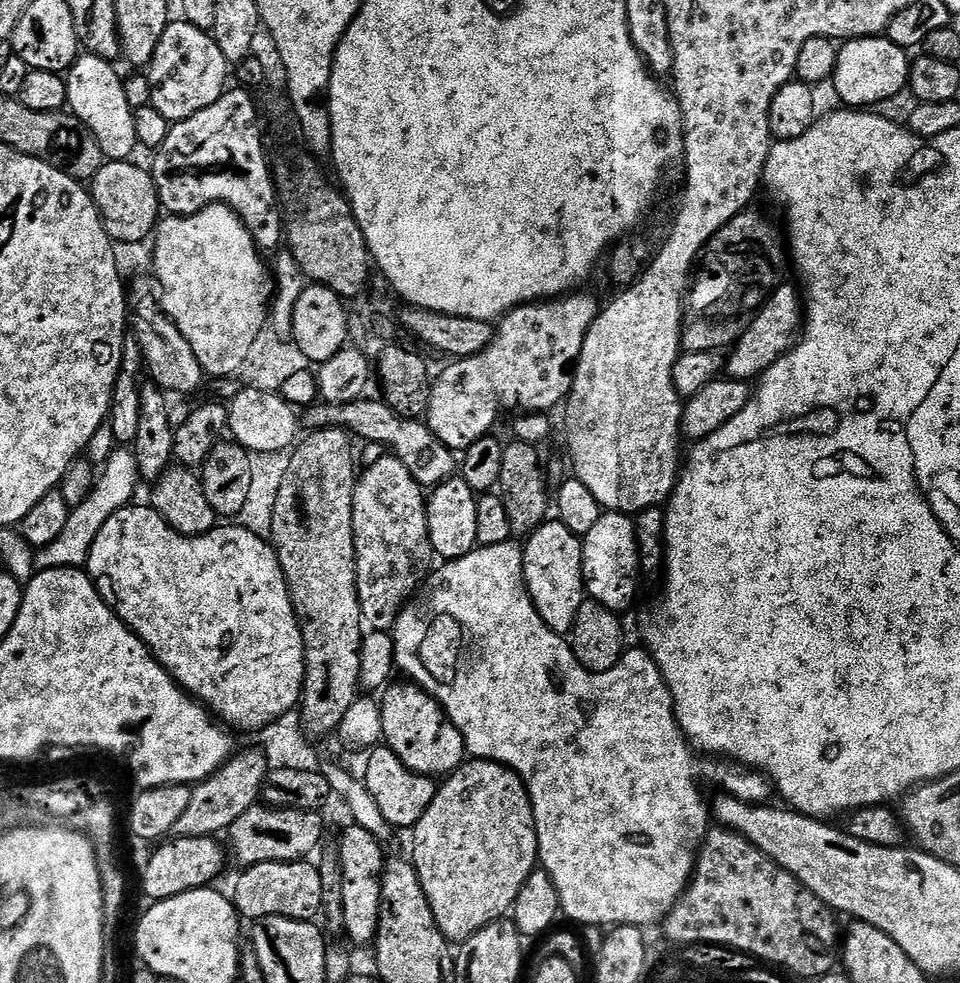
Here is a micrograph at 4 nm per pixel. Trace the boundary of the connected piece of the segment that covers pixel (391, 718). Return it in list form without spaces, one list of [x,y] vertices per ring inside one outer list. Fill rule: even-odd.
[[[403,682],[397,688],[389,687],[383,693],[381,727],[383,743],[412,772],[421,772],[423,776],[444,778],[456,771],[466,760],[466,749],[462,734],[456,724],[444,712],[444,707],[423,688],[417,688],[411,682]]]

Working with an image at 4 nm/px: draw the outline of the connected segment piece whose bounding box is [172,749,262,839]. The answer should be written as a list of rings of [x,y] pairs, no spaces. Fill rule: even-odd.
[[[250,750],[239,754],[234,761],[220,768],[212,777],[203,780],[192,791],[190,805],[178,822],[175,823],[173,835],[180,839],[182,837],[204,837],[216,836],[222,832],[229,831],[232,823],[236,822],[244,812],[259,803],[262,794],[256,791],[256,764],[262,757],[261,751]]]

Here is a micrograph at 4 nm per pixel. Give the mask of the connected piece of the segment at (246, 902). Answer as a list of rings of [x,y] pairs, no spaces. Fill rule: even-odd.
[[[266,862],[245,868],[236,880],[234,903],[245,921],[255,922],[267,916],[285,916],[295,920],[312,920],[324,904],[324,880],[311,863]]]

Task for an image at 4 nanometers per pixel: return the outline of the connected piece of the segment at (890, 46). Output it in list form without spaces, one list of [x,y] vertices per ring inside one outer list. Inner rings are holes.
[[[861,36],[858,40],[845,40],[836,54],[834,85],[836,92],[845,100],[845,105],[856,110],[880,106],[883,100],[892,100],[910,84],[910,56],[893,40],[879,36]]]

